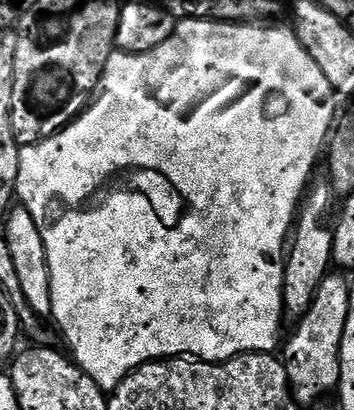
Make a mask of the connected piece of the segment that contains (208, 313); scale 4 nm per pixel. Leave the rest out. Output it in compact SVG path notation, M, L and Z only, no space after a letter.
M184 19L177 24L176 30L162 43L162 47L154 47L154 51L149 53L122 53L113 52L112 58L106 63L104 73L100 76L100 88L91 98L90 104L75 121L71 121L65 129L55 133L53 137L47 137L45 141L40 141L37 145L26 145L20 151L20 166L18 167L18 183L16 184L16 197L19 204L34 219L38 231L42 231L42 243L46 243L46 259L50 267L50 291L52 292L52 315L51 320L56 321L60 328L60 333L64 336L64 341L68 344L67 352L71 360L75 361L77 367L98 387L105 391L117 389L123 377L128 376L132 370L140 365L147 365L150 361L163 361L169 357L191 357L198 361L228 361L231 357L237 357L243 353L271 353L277 352L281 344L280 320L285 320L286 314L284 305L284 282L282 280L282 249L280 253L280 240L287 238L290 233L290 217L288 213L295 214L298 206L309 188L310 180L308 176L312 173L312 168L316 165L316 152L325 148L326 142L334 128L336 117L336 101L334 91L330 87L330 79L322 75L318 65L306 55L306 51L301 47L291 28L271 29L273 26L268 23L249 23L246 25L235 25L229 21L201 21L199 19Z

